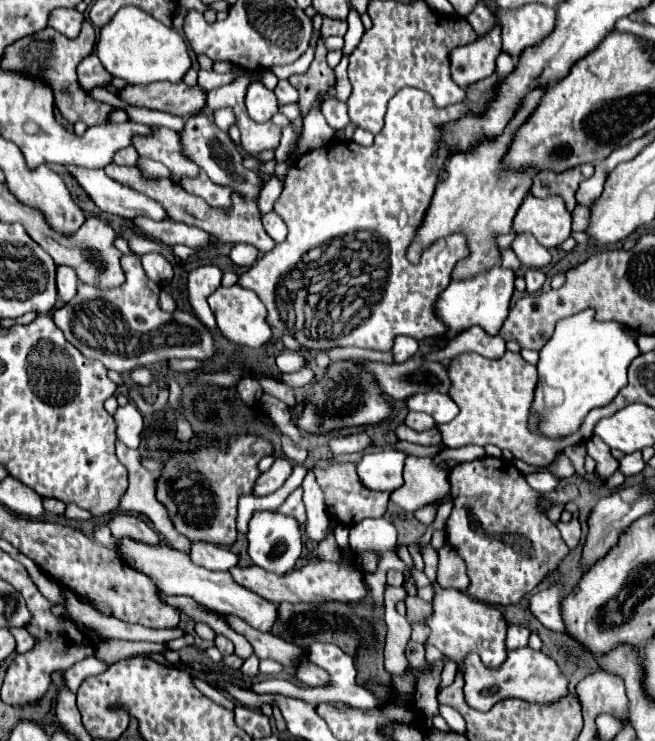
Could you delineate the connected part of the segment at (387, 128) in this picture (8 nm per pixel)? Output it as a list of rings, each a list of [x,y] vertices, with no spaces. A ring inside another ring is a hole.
[[[496,86],[486,90],[480,98],[476,100],[464,100],[464,102],[458,102],[458,104],[452,104],[452,106],[446,106],[446,108],[438,108],[434,106],[432,98],[426,94],[426,92],[420,92],[420,90],[414,90],[414,88],[404,88],[400,90],[388,104],[388,112],[386,112],[386,124],[382,128],[380,134],[376,134],[372,146],[364,148],[356,142],[348,142],[346,140],[332,140],[330,144],[322,146],[322,148],[316,148],[316,150],[310,150],[306,154],[300,156],[300,160],[290,168],[288,176],[286,176],[286,186],[274,206],[274,212],[286,222],[286,226],[290,228],[288,230],[288,238],[282,242],[282,244],[276,244],[276,248],[268,254],[264,254],[260,260],[256,260],[256,264],[244,272],[240,276],[240,286],[252,290],[258,294],[258,298],[264,302],[266,310],[268,310],[268,324],[272,328],[278,328],[278,332],[284,332],[284,334],[290,334],[294,336],[300,344],[304,344],[304,348],[320,348],[320,350],[326,350],[326,348],[336,348],[336,346],[358,346],[358,348],[368,348],[368,350],[378,350],[378,352],[388,352],[394,344],[394,338],[404,334],[404,336],[410,336],[414,340],[426,340],[426,338],[438,338],[442,336],[444,332],[448,332],[448,326],[436,316],[436,300],[440,296],[440,292],[450,284],[450,276],[452,276],[452,270],[456,266],[456,262],[464,260],[468,254],[470,254],[470,248],[468,248],[468,240],[462,232],[456,232],[452,236],[446,236],[442,240],[436,240],[436,244],[432,242],[428,248],[422,250],[422,258],[418,264],[412,264],[408,258],[406,258],[406,252],[408,252],[408,244],[414,242],[416,238],[416,232],[418,228],[422,226],[424,222],[424,216],[426,216],[426,210],[432,202],[432,196],[434,196],[434,188],[440,180],[440,172],[442,168],[446,166],[446,162],[450,160],[450,156],[456,152],[454,146],[448,146],[444,140],[442,140],[442,128],[448,124],[448,122],[456,122],[460,118],[464,118],[466,114],[472,114],[472,116],[482,116],[488,108],[488,104],[494,100],[496,96]]]

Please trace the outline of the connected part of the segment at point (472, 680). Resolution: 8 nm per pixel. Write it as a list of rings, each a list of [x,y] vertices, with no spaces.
[[[530,648],[512,650],[508,652],[508,660],[498,670],[484,668],[476,654],[468,654],[464,660],[464,666],[466,666],[466,672],[464,672],[466,702],[480,712],[490,710],[498,700],[504,700],[504,698],[520,698],[532,704],[554,704],[556,700],[570,694],[568,678],[560,672],[558,664],[542,650],[540,652],[532,652]]]

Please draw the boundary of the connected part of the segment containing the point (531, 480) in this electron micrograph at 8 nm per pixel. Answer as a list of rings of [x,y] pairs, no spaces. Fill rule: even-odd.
[[[542,468],[542,470],[530,472],[530,474],[526,476],[526,482],[530,484],[532,490],[536,490],[536,492],[540,492],[540,494],[546,494],[546,492],[552,492],[552,490],[558,488],[560,478],[554,476],[550,470]]]

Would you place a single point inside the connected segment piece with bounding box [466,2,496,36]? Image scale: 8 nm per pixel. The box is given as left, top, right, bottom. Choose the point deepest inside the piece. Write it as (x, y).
(481, 19)

